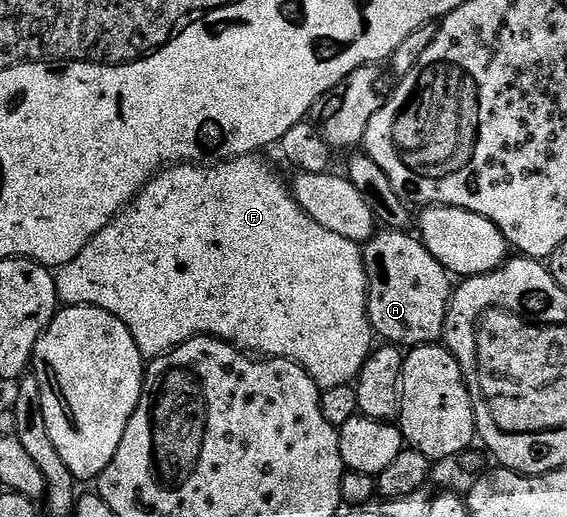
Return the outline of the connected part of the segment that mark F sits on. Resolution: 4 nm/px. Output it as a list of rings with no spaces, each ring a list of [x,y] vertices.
[[[251,156],[248,158],[232,158],[229,160],[219,161],[217,164],[171,164],[158,171],[140,193],[138,197],[110,223],[109,226],[103,228],[100,233],[93,238],[87,246],[80,252],[80,256],[76,256],[76,260],[72,260],[67,266],[61,267],[57,271],[56,281],[58,283],[58,300],[59,303],[68,306],[95,306],[96,308],[104,308],[108,312],[112,312],[112,316],[116,316],[120,320],[124,320],[124,324],[128,328],[128,332],[132,332],[132,340],[136,340],[136,348],[140,348],[143,359],[153,360],[166,353],[167,350],[174,350],[180,344],[184,344],[193,338],[209,336],[212,338],[222,338],[246,352],[253,352],[258,356],[266,358],[283,358],[289,362],[294,362],[300,368],[304,368],[308,372],[308,376],[312,376],[312,380],[317,384],[319,390],[327,390],[328,388],[340,388],[341,386],[349,386],[357,379],[358,373],[362,370],[362,365],[366,359],[370,357],[370,351],[376,342],[376,335],[373,328],[370,327],[370,320],[366,316],[366,265],[362,259],[363,247],[359,243],[352,240],[344,240],[344,236],[336,236],[336,232],[328,232],[328,228],[323,228],[321,224],[316,224],[316,220],[312,220],[312,216],[308,216],[308,212],[304,212],[304,208],[300,208],[300,204],[294,199],[291,187],[282,183],[282,178],[269,166],[266,162],[261,162],[261,157]]]

